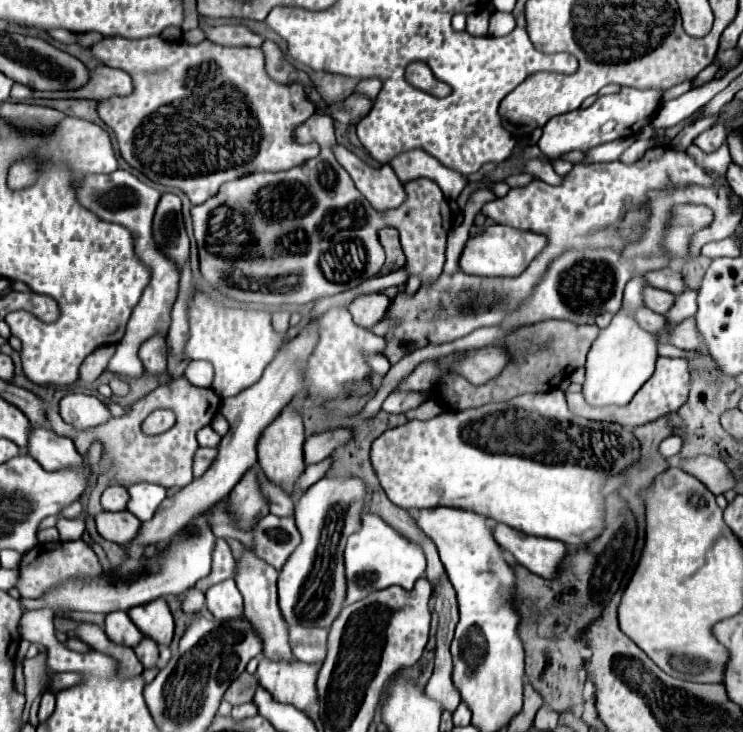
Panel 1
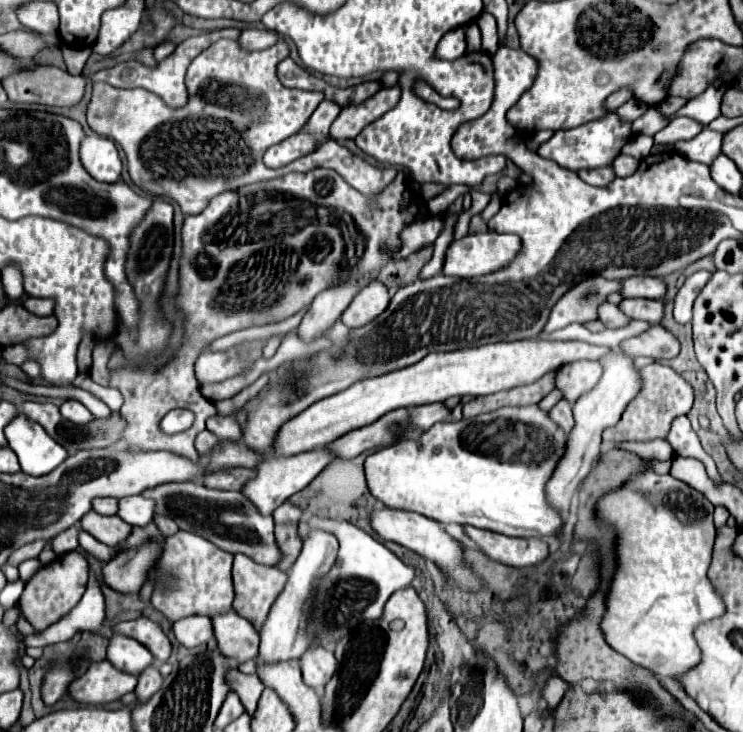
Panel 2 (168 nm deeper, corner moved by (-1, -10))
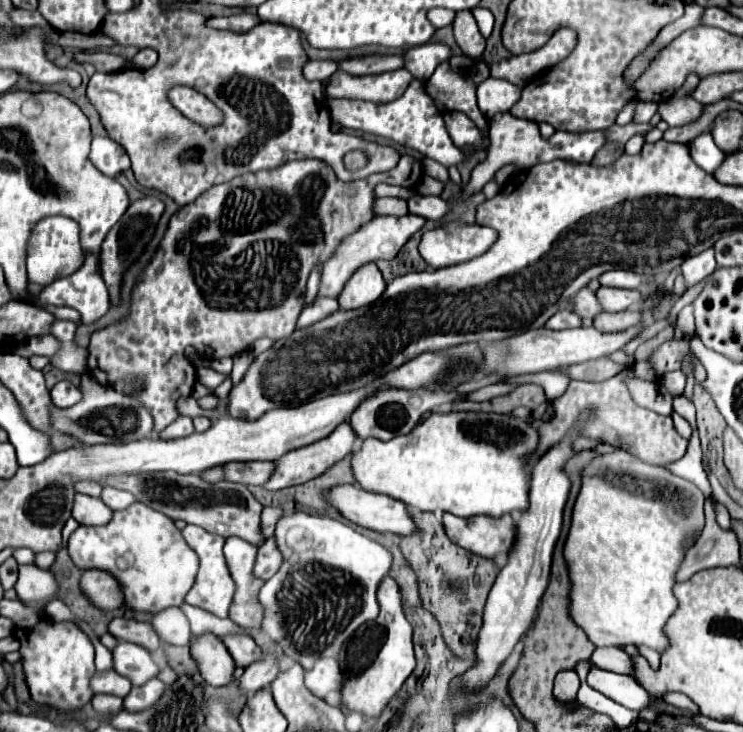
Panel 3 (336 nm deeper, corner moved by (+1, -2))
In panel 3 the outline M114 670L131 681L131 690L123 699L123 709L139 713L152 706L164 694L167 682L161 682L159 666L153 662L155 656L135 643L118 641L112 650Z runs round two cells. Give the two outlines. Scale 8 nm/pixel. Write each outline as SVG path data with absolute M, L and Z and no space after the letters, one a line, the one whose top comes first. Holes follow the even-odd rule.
M118 641L112 650L114 670L130 679L132 687L143 686L148 679L161 676L159 666L153 662L155 656L135 643Z
M158 676L148 679L143 686L131 687L128 696L123 699L123 709L127 712L139 713L155 706L163 696L167 685L167 682L161 682L161 679L161 676Z

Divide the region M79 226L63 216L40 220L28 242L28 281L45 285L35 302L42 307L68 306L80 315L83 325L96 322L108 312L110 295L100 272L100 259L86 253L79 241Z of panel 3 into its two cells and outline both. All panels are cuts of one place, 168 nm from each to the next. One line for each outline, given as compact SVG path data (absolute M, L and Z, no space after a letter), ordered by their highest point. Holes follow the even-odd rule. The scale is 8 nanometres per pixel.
M63 216L45 218L37 223L28 242L28 281L48 285L58 278L66 278L83 266L86 252L79 241L79 229L75 221Z
M86 253L83 266L79 270L66 278L58 278L58 280L45 285L43 292L36 296L34 300L42 307L52 305L74 308L79 313L80 320L85 326L96 322L108 312L111 304L108 288L100 272L100 259L93 256L92 253Z

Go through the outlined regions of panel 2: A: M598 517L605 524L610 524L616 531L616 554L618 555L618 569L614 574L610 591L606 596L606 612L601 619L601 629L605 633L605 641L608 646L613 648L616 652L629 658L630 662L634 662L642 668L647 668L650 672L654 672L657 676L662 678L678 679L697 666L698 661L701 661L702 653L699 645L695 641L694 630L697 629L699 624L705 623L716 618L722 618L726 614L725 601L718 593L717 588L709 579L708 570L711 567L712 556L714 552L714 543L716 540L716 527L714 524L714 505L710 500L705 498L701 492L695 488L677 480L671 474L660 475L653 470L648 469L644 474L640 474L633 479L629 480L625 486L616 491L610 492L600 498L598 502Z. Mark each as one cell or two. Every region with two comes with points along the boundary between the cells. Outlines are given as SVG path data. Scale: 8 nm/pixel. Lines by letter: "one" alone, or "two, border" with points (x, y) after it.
A: one

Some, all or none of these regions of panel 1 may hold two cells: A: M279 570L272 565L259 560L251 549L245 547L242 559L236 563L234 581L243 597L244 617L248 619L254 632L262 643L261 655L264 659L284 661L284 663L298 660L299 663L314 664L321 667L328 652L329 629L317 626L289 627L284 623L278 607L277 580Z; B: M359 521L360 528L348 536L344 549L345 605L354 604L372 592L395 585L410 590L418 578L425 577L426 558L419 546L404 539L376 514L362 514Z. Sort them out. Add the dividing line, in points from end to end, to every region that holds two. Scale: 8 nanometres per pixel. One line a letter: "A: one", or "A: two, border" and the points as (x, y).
A: two, border (289, 627), (288, 643), (295, 658)
B: one

